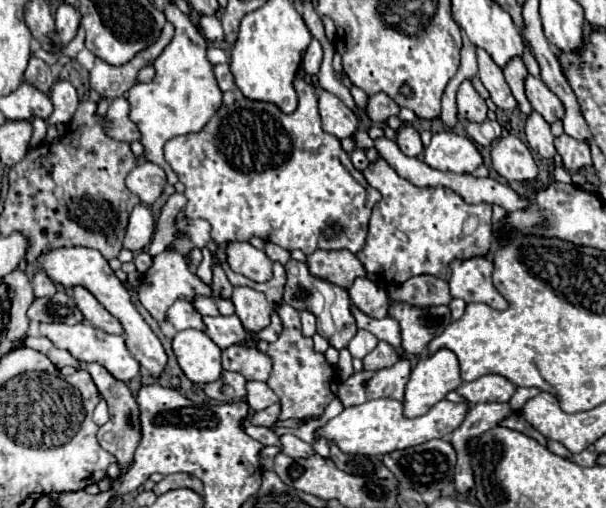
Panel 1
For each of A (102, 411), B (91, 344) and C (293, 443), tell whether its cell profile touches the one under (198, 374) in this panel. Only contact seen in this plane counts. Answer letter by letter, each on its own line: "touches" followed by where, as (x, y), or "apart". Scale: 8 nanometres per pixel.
A: apart
B: apart
C: apart

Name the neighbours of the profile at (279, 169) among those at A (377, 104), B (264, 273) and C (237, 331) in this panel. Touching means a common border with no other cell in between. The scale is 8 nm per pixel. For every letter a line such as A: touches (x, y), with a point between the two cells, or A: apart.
A: apart
B: touches (238, 240)
C: apart

